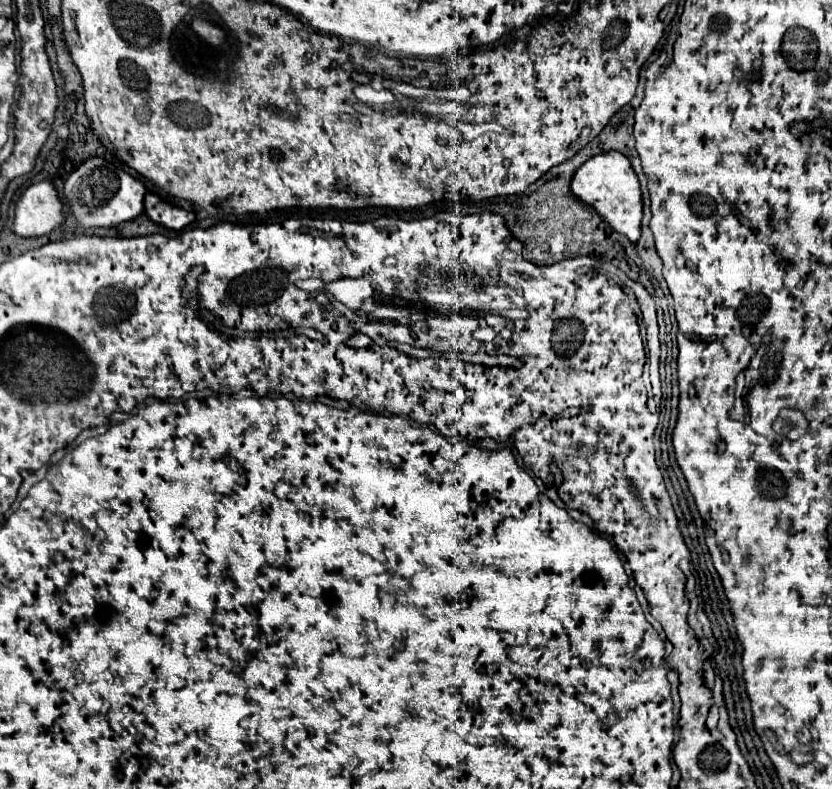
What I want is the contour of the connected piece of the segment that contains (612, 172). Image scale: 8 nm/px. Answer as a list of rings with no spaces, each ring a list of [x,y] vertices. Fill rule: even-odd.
[[[617,151],[601,153],[585,161],[571,181],[571,191],[581,199],[585,205],[591,205],[613,231],[625,235],[631,243],[637,243],[641,235],[641,217],[643,217],[643,205],[641,205],[641,189],[639,179],[635,171],[631,169],[631,163],[625,155]]]

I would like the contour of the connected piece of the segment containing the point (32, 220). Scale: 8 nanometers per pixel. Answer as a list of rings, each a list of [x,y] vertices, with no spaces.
[[[50,181],[33,183],[23,191],[15,205],[13,233],[39,237],[51,233],[63,221],[63,205]]]

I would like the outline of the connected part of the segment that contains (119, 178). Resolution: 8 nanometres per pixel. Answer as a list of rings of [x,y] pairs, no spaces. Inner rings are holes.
[[[93,157],[83,161],[65,181],[63,185],[65,201],[75,215],[77,223],[85,229],[93,227],[115,227],[125,221],[131,221],[143,213],[143,197],[145,197],[145,185],[125,173],[123,169],[113,167],[105,159]]]

